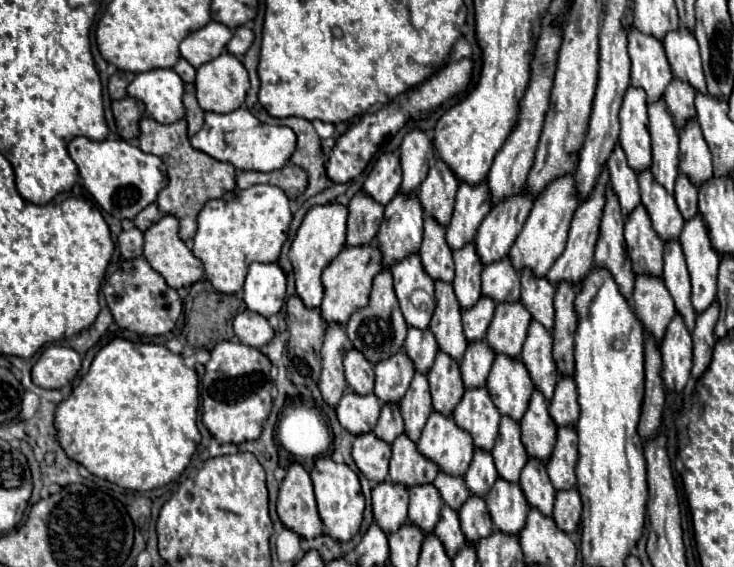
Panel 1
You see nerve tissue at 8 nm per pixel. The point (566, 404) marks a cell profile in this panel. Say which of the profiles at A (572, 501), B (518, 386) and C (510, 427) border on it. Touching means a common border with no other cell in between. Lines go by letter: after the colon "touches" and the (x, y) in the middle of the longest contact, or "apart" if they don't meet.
A: apart
B: apart
C: apart

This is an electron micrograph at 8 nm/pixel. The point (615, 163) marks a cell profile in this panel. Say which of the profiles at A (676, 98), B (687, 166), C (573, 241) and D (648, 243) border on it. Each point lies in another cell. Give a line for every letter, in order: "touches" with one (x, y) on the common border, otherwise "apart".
A: apart
B: apart
C: touches (608, 175)
D: touches (633, 209)

